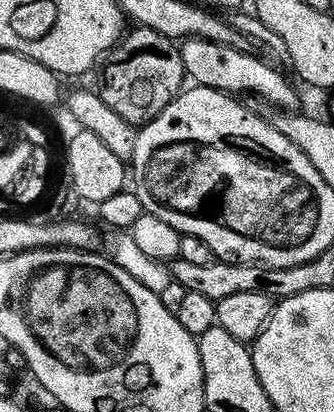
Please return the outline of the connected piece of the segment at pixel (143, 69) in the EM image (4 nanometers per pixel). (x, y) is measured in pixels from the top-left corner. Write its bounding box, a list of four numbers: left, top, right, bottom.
[99,25,187,128]

